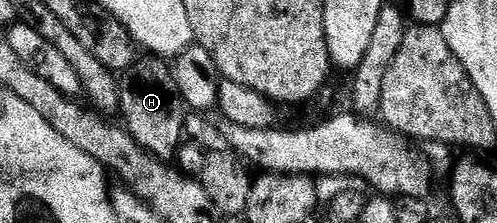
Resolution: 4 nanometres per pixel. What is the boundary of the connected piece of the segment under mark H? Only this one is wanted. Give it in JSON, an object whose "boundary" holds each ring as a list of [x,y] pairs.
{"boundary":[[[145,56],[145,59],[134,61],[127,73],[120,79],[121,105],[120,117],[130,136],[147,151],[162,160],[176,159],[177,152],[185,138],[185,101],[177,93],[173,71],[168,61],[156,56]]]}

